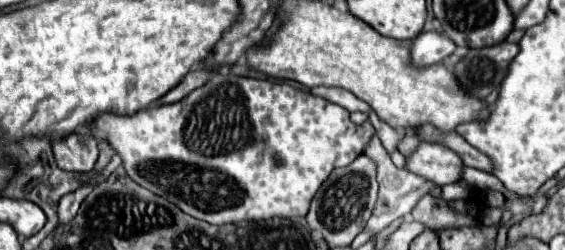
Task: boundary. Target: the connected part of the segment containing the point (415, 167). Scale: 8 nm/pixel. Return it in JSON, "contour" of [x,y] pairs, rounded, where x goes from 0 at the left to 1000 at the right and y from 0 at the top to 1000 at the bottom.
{"contour":[[[747,564],[743,588],[719,636],[719,676],[782,748],[818,716],[821,644],[786,580]]]}

